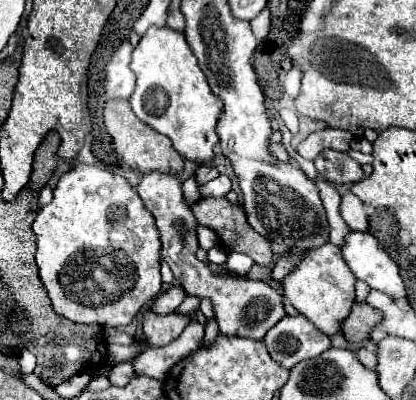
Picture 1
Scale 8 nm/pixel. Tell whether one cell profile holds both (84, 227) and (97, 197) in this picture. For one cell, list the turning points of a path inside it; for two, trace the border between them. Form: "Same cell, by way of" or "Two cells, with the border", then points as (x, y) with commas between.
Same cell, by way of (95, 212)

